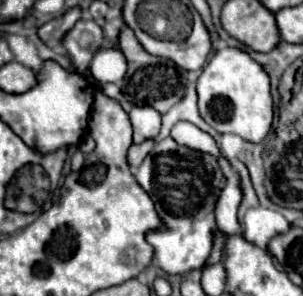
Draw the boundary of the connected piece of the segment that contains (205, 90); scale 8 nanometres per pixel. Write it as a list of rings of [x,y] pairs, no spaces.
[[[220,49],[198,77],[198,109],[202,119],[218,133],[234,133],[246,141],[258,143],[266,137],[272,125],[270,79],[248,53],[240,49]]]

